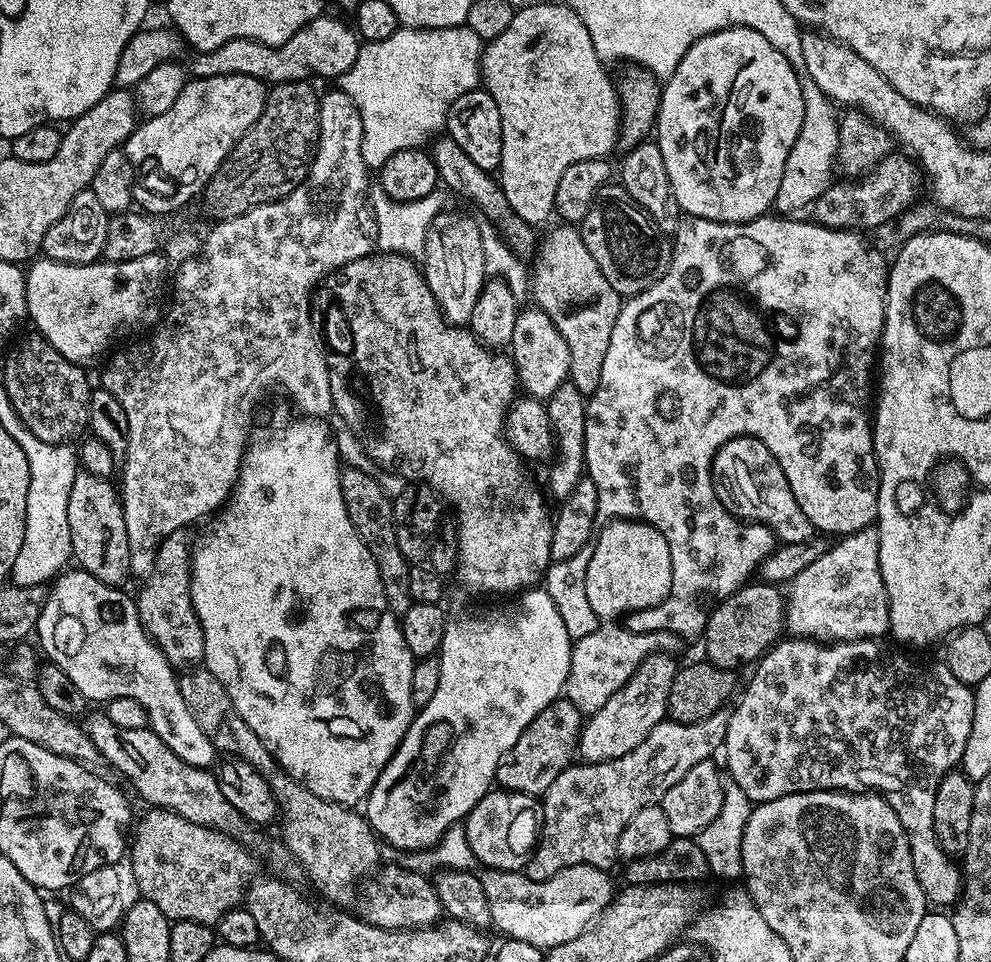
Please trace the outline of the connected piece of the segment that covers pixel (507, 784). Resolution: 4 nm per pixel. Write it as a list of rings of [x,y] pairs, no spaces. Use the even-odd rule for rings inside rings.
[[[566,698],[555,700],[546,710],[542,710],[522,730],[522,738],[506,750],[502,762],[498,762],[496,784],[509,792],[521,792],[527,796],[543,797],[544,791],[562,774],[573,759],[578,746],[578,739],[582,727],[582,714],[574,702]],[[572,756],[572,757],[571,757]]]

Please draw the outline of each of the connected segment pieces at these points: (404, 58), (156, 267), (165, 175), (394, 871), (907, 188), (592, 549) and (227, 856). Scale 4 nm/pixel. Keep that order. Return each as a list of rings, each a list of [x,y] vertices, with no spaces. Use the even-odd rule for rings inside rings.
[[[401,26],[390,38],[382,38],[382,42],[364,42],[360,45],[360,53],[354,59],[354,64],[350,66],[347,73],[339,77],[339,91],[346,93],[358,108],[358,114],[362,116],[362,162],[366,162],[369,170],[379,170],[384,163],[394,154],[398,154],[407,148],[420,148],[427,145],[433,138],[441,135],[445,131],[448,122],[448,111],[450,106],[454,106],[454,98],[462,98],[462,94],[477,91],[481,87],[480,78],[480,54],[482,51],[482,41],[474,30],[466,26],[459,28],[405,28]]]
[[[160,254],[117,264],[112,260],[63,264],[47,258],[33,259],[27,265],[24,278],[27,319],[32,320],[31,327],[43,335],[63,358],[88,366],[91,360],[98,359],[113,347],[112,339],[123,328],[139,322],[148,303],[155,298],[168,268],[170,272],[169,261]]]
[[[246,74],[189,79],[166,114],[147,117],[122,145],[133,168],[153,168],[172,187],[169,192],[137,187],[135,203],[149,214],[161,214],[182,207],[195,192],[196,195],[203,193],[208,179],[220,169],[232,147],[254,126],[267,97],[266,84]]]
[[[396,864],[383,868],[381,867],[363,885],[358,896],[358,904],[360,900],[358,912],[367,924],[373,924],[379,928],[403,930],[406,928],[431,928],[432,925],[440,923],[442,919],[440,899],[436,893],[435,883],[425,873],[415,867],[412,867],[413,869],[399,868]]]
[[[889,154],[883,156],[865,176],[851,182],[833,182],[811,205],[810,216],[815,223],[825,224],[827,228],[846,228],[849,230],[865,230],[864,228],[880,228],[909,211],[912,199],[922,184],[922,169],[907,154]]]
[[[599,524],[606,530],[593,530],[588,547],[588,560],[586,560],[586,596],[596,604],[602,606],[602,618],[612,616],[623,617],[628,608],[638,608],[660,600],[670,584],[670,562],[668,550],[662,536],[646,526],[636,524]]]
[[[165,808],[148,810],[141,818],[140,825],[138,824],[139,820],[130,836],[132,876],[136,879],[137,890],[140,891],[137,893],[143,899],[154,902],[154,906],[158,906],[158,910],[162,910],[162,914],[166,914],[170,922],[189,920],[215,926],[222,914],[241,903],[246,885],[257,875],[257,861],[244,845],[221,832],[215,832],[213,828],[198,826],[178,814],[167,812]]]

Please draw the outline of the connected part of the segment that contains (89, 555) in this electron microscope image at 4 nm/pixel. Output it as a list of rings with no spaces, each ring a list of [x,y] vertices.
[[[80,470],[74,478],[74,486],[70,486],[70,506],[66,510],[66,518],[70,518],[70,542],[72,543],[72,560],[84,571],[89,572],[98,582],[113,586],[123,585],[124,579],[129,579],[130,542],[126,538],[126,518],[120,505],[120,494],[117,485],[112,480],[97,478],[96,475]]]

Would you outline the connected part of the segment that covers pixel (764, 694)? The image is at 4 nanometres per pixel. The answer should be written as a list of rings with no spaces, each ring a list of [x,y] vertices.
[[[784,638],[779,641],[775,646],[768,649],[763,656],[760,657],[758,663],[755,665],[752,677],[748,680],[748,689],[743,692],[742,695],[735,701],[736,709],[731,709],[728,712],[728,725],[726,726],[726,738],[724,739],[724,747],[722,749],[722,757],[728,763],[727,775],[738,786],[742,786],[742,790],[746,790],[746,794],[754,802],[761,800],[773,800],[774,798],[782,798],[786,794],[791,792],[854,792],[857,794],[863,793],[865,790],[871,790],[873,793],[883,796],[884,800],[892,809],[894,814],[898,814],[898,822],[902,822],[902,826],[906,830],[908,835],[908,845],[910,846],[910,862],[914,862],[914,874],[918,878],[918,882],[922,886],[924,891],[925,901],[934,903],[936,906],[944,906],[940,904],[949,904],[949,906],[955,905],[959,901],[962,891],[962,868],[959,863],[953,857],[946,855],[942,850],[942,846],[938,846],[938,838],[934,838],[934,794],[938,790],[938,782],[944,777],[947,772],[950,771],[950,764],[948,764],[948,744],[956,744],[955,746],[962,746],[966,742],[966,738],[970,738],[970,727],[968,726],[968,704],[964,704],[964,700],[968,700],[968,694],[973,690],[969,685],[958,682],[958,678],[954,678],[954,674],[950,674],[950,670],[942,662],[936,662],[936,664],[919,664],[916,660],[911,660],[908,656],[903,656],[901,649],[896,646],[887,648],[886,645],[880,644],[879,639],[875,640],[842,640],[839,642],[817,642],[814,640],[805,640],[803,638]]]

